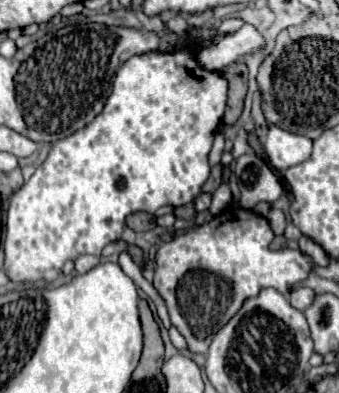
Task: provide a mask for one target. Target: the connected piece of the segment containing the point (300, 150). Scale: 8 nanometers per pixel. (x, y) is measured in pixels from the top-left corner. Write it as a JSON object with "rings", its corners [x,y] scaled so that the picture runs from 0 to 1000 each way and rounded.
{"rings":[[[796,321],[785,361],[779,361],[791,417],[802,422],[802,433],[820,433],[820,438],[914,402],[914,382],[920,382],[914,351],[855,341],[820,321]]]}

